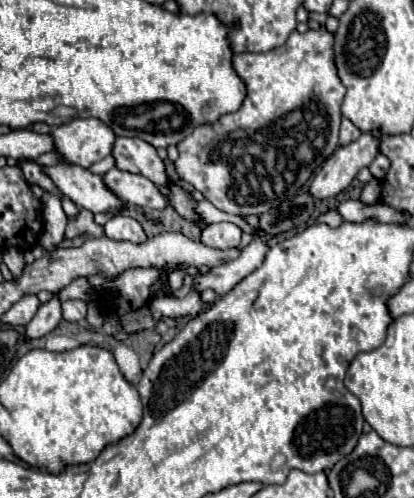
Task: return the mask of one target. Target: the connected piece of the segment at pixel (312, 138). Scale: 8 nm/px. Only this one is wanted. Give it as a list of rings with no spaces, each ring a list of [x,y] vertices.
[[[324,26],[304,34],[292,32],[284,46],[264,54],[242,52],[234,56],[234,70],[244,80],[248,96],[242,108],[234,114],[222,116],[214,126],[198,126],[188,138],[178,144],[178,160],[174,162],[180,180],[200,190],[208,202],[228,214],[262,214],[276,208],[280,202],[292,198],[320,164],[338,148],[340,106],[346,94],[340,84],[334,52],[334,34]]]

